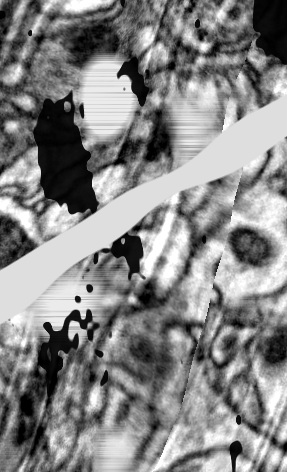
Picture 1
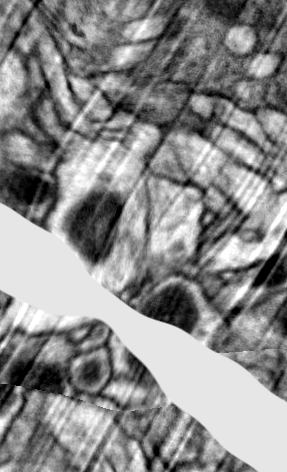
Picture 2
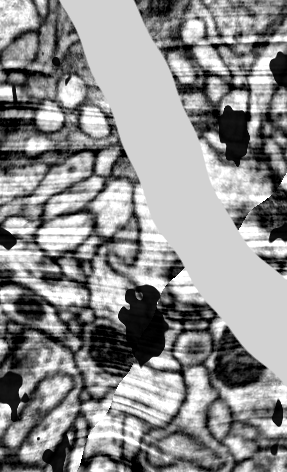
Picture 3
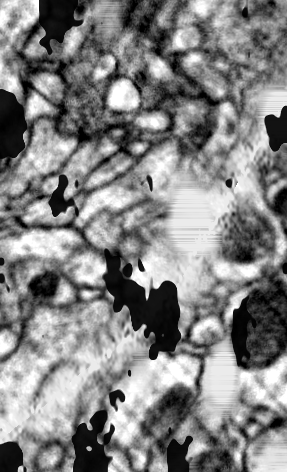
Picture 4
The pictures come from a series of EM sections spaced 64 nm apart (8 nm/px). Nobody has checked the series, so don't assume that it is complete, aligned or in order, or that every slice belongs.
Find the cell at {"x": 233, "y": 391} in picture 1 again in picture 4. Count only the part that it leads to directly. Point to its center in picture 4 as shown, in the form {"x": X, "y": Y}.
{"x": 241, "y": 415}

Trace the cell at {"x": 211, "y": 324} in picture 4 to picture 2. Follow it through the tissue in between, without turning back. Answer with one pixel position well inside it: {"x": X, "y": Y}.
{"x": 89, "y": 371}

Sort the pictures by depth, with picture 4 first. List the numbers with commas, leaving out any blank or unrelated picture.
4, 3, 2, 1

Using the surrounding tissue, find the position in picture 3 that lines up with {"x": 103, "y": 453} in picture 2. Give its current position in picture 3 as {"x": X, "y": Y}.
{"x": 133, "y": 408}

